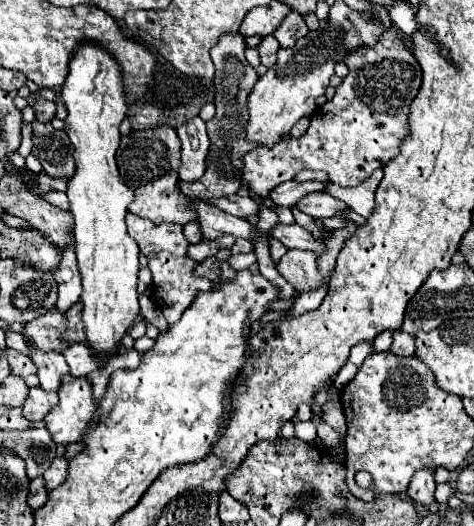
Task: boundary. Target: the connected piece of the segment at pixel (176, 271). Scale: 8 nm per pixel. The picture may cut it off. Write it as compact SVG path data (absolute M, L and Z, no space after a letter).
M132 213L126 215L126 225L128 225L128 235L138 243L140 251L148 257L148 267L150 267L152 279L154 279L154 283L152 283L154 285L154 299L156 299L164 319L170 325L180 319L182 311L192 305L192 301L198 293L212 291L218 287L218 283L214 283L206 277L198 277L194 273L194 269L198 267L198 261L188 257L190 243L184 239L182 225L176 225L176 223L156 225L150 219L142 219Z

